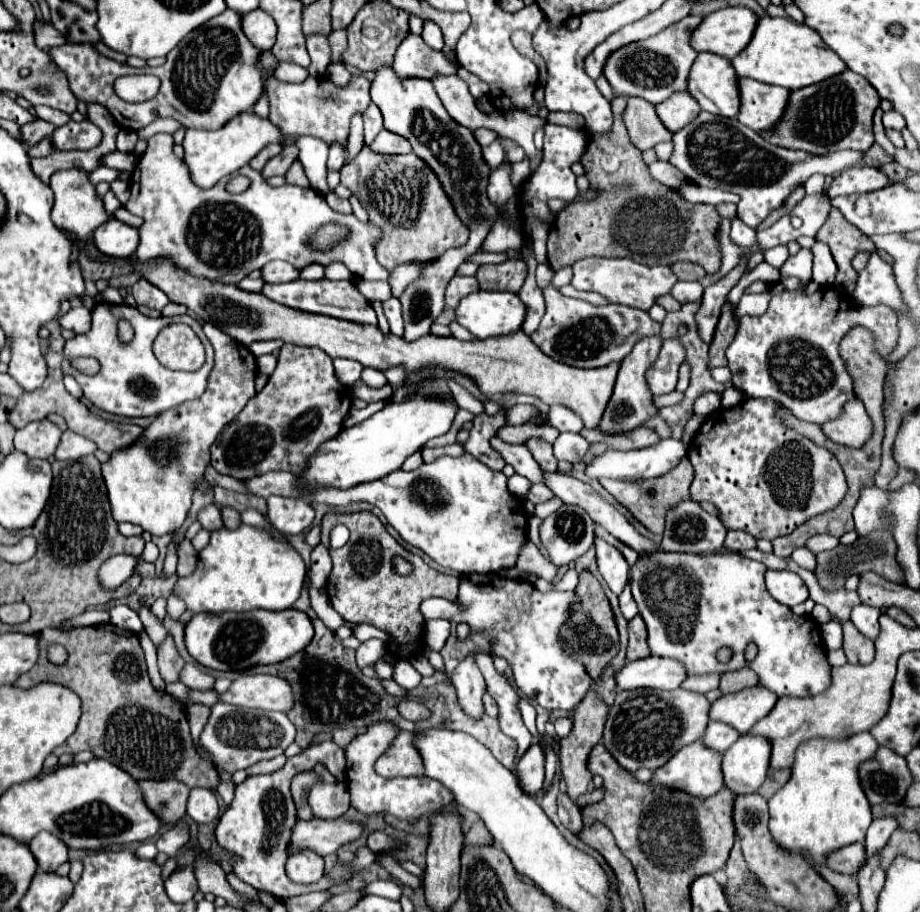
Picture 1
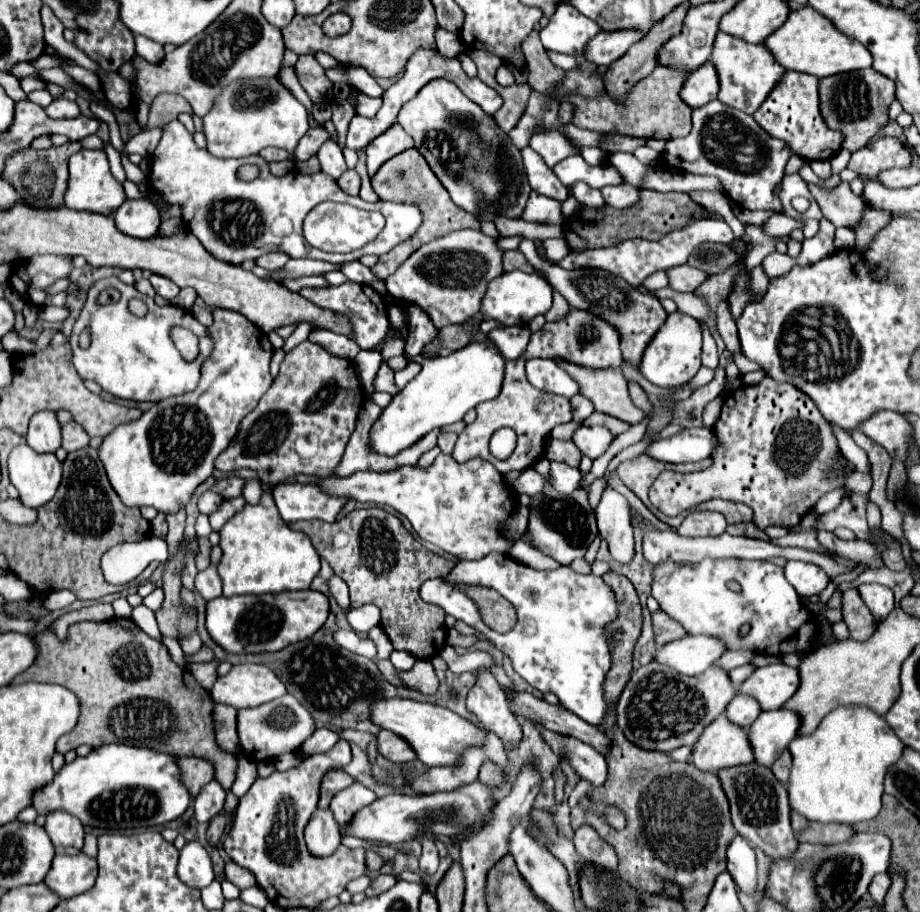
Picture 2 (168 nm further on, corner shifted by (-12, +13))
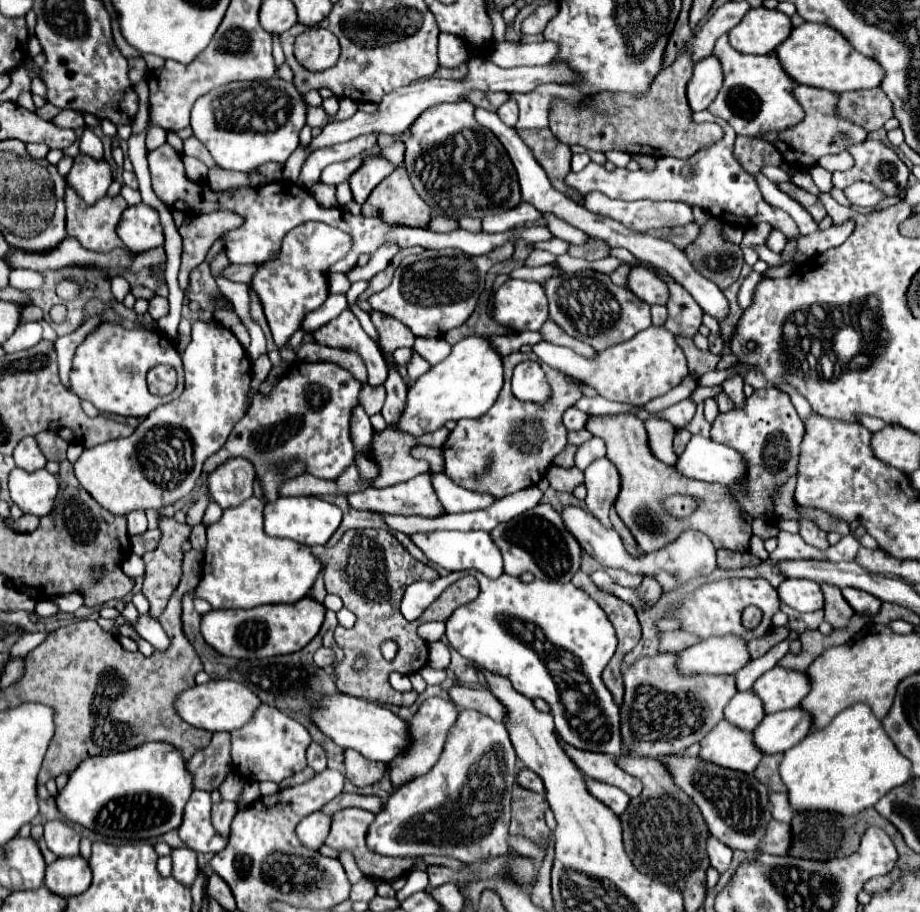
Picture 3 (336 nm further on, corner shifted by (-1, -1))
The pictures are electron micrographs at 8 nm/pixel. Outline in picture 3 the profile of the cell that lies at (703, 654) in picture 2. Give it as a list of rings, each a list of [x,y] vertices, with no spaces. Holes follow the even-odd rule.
[[[707,638],[689,650],[679,652],[683,674],[735,674],[751,660],[743,638]]]

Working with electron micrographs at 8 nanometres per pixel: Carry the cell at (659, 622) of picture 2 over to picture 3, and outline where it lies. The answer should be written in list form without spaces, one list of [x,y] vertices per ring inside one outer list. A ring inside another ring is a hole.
[[[673,630],[673,632],[663,632],[661,634],[661,652],[681,652],[693,644],[701,642],[699,636],[689,634],[685,630]]]

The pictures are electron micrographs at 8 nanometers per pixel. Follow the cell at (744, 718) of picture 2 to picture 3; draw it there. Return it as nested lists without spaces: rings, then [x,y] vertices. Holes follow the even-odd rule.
[[[753,690],[737,692],[725,708],[725,720],[743,730],[755,730],[757,724],[763,720],[763,716],[765,710],[761,698]]]

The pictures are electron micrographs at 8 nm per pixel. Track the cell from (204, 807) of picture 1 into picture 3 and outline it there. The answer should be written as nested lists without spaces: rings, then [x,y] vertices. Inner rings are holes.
[[[195,790],[185,806],[179,838],[195,852],[217,854],[225,848],[225,838],[211,824],[211,794]]]

